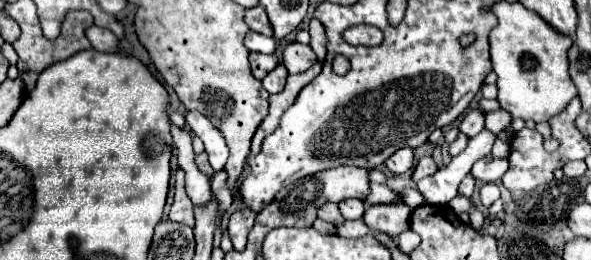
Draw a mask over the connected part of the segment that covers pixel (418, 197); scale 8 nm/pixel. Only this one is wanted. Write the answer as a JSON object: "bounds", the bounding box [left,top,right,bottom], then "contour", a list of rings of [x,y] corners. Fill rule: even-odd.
{"bounds":[401,188,426,209],"contour":[[[405,188],[401,193],[404,202],[412,209],[416,209],[417,207],[426,204],[423,196],[412,188]]]}

